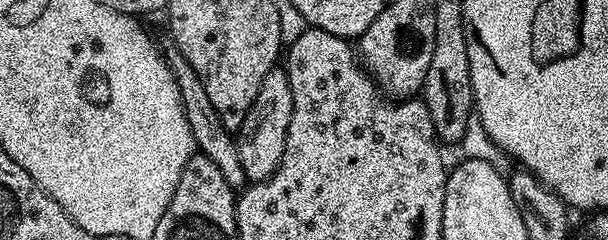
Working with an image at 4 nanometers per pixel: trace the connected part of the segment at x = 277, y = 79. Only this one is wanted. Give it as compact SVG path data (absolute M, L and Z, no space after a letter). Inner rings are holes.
M277 66L262 78L262 86L258 86L258 96L246 114L242 126L235 137L238 158L242 158L244 179L248 182L265 180L275 174L280 165L282 150L286 150L286 130L290 130L290 114L294 110L294 94L290 94L288 73Z

